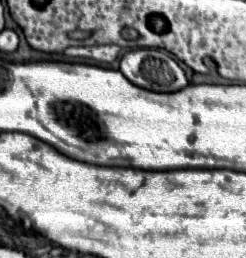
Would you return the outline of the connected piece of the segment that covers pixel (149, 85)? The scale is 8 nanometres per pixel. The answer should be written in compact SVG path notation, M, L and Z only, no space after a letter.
M156 48L130 50L120 60L120 72L152 92L178 92L190 84L180 64L166 50Z

